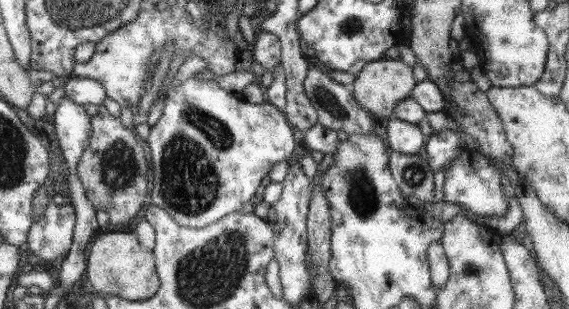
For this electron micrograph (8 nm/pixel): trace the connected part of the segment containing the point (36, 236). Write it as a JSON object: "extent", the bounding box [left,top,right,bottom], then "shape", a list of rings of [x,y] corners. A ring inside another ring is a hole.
{"extent":[27,204,75,264],"shape":[[[50,204],[43,219],[30,229],[27,243],[37,263],[51,264],[73,244],[75,212],[71,205]]]}

